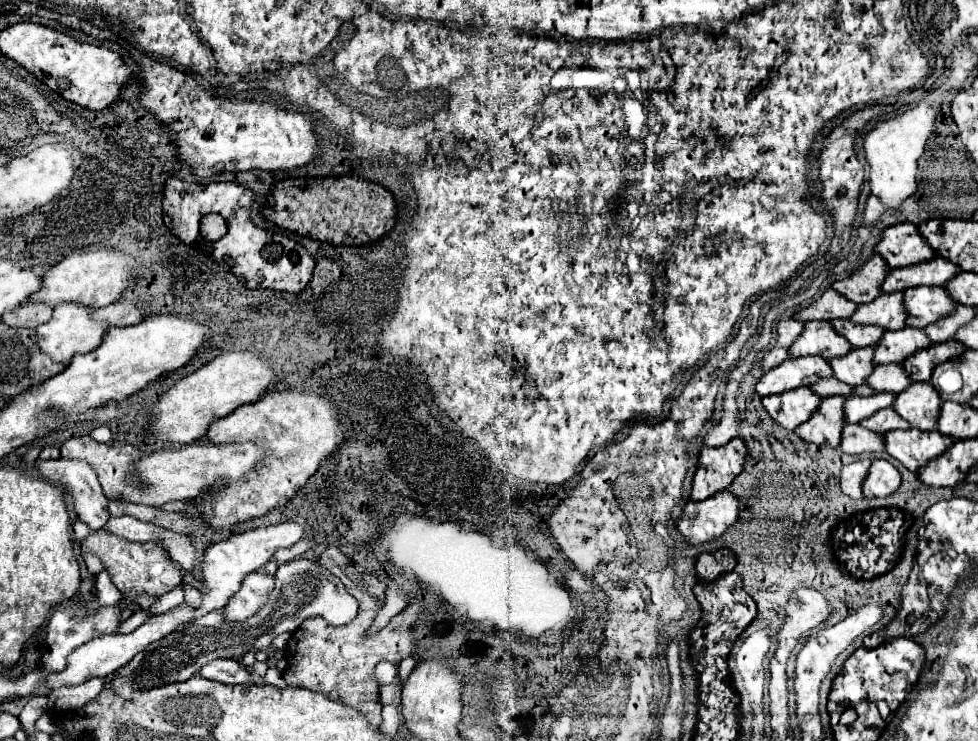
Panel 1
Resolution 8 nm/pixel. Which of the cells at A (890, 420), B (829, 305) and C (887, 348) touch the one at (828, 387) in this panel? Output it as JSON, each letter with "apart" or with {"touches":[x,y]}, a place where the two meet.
{"A":"apart","B":"apart","C":"apart"}

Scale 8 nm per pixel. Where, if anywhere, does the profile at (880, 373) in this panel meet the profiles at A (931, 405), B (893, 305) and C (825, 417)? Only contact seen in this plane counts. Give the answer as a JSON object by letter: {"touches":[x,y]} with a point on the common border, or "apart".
{"A":{"touches":[904,388]},"B":"apart","C":"apart"}

